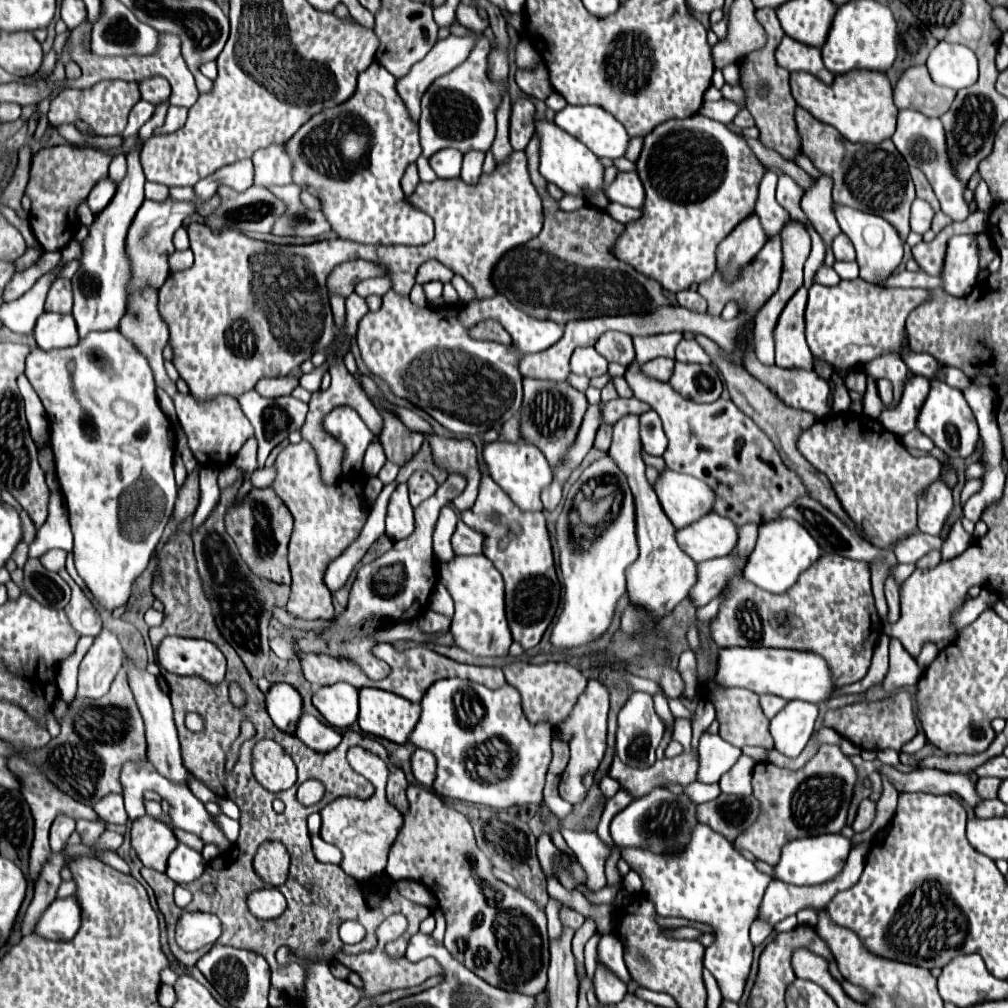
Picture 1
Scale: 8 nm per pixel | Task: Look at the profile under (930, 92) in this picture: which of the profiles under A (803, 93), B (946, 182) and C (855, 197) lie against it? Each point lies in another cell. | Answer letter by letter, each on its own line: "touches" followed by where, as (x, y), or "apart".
A: touches (893, 99)
B: touches (919, 112)
C: apart

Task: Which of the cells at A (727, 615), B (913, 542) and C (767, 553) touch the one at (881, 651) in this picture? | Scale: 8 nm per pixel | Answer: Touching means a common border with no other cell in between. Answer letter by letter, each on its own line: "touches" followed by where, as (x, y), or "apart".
A: touches (870, 664)
B: apart
C: apart

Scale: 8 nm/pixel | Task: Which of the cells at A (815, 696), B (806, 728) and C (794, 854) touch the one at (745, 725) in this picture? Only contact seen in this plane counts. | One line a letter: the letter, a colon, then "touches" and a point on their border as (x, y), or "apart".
A: touches (744, 688)
B: touches (771, 734)
C: apart

